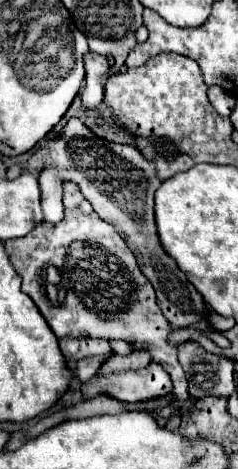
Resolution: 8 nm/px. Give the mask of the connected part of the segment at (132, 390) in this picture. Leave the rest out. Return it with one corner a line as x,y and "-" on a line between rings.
149,364
143,370
115,372
109,376
93,376
83,382
81,394
85,400
95,398
97,394
111,396
121,402
141,402
157,396
165,396
173,390
169,374
159,364

